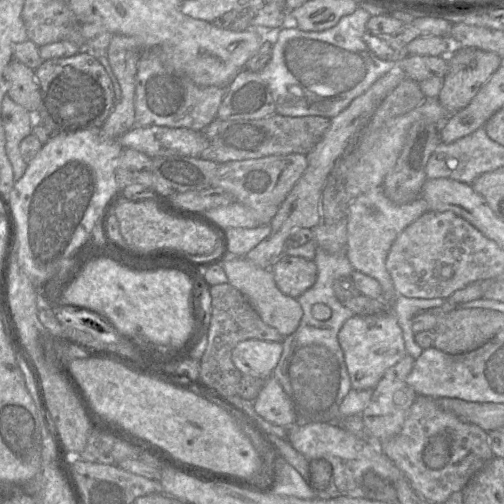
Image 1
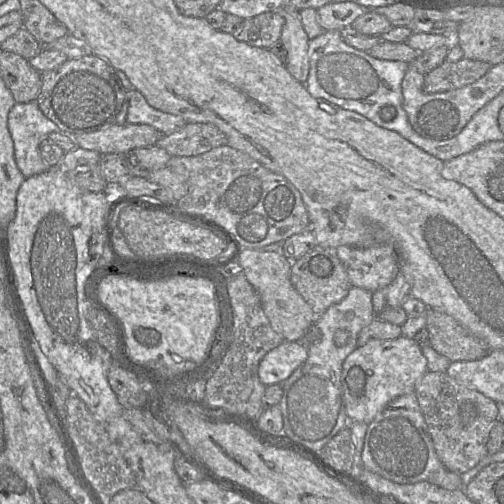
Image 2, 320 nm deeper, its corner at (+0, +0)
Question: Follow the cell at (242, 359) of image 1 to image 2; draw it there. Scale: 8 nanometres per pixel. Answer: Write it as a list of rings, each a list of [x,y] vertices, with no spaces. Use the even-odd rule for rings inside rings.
[[[283,341],[260,361],[258,376],[265,385],[283,383],[308,357],[307,347],[300,341]]]

